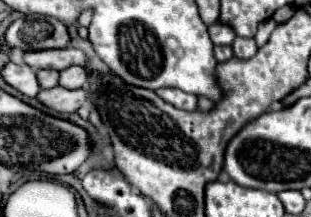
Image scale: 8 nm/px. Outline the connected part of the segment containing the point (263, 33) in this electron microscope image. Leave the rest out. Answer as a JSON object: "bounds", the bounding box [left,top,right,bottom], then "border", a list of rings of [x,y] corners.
{"bounds":[256,18,278,46],"border":[[[268,18],[266,22],[262,22],[262,24],[258,24],[258,32],[256,32],[256,42],[258,42],[258,46],[262,46],[268,38],[270,38],[270,34],[272,34],[272,30],[278,26],[278,22],[276,20],[272,20],[272,18]]]}

